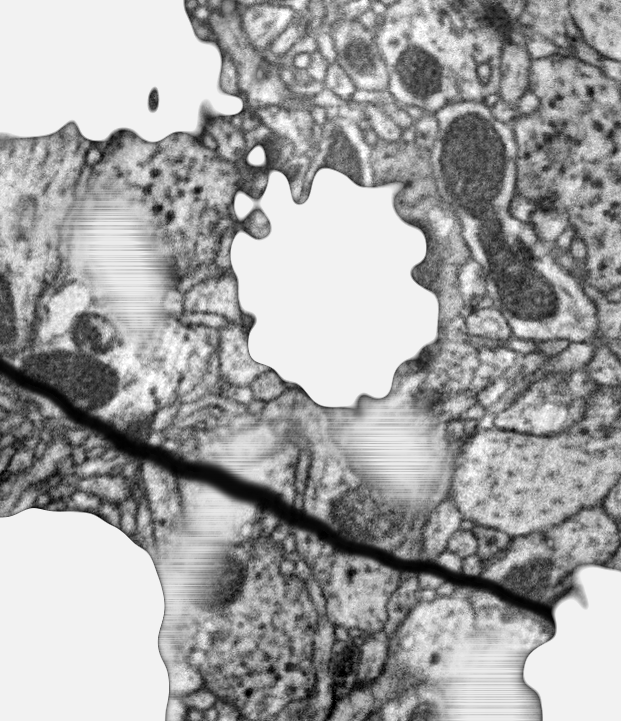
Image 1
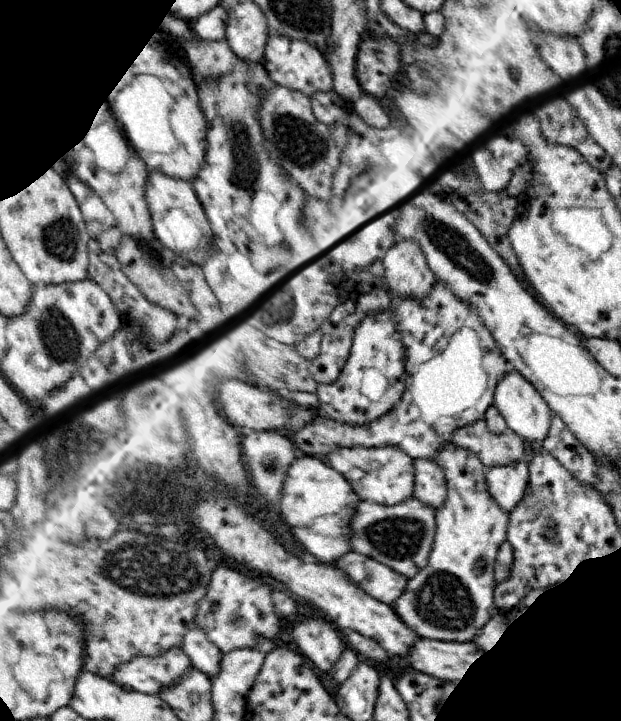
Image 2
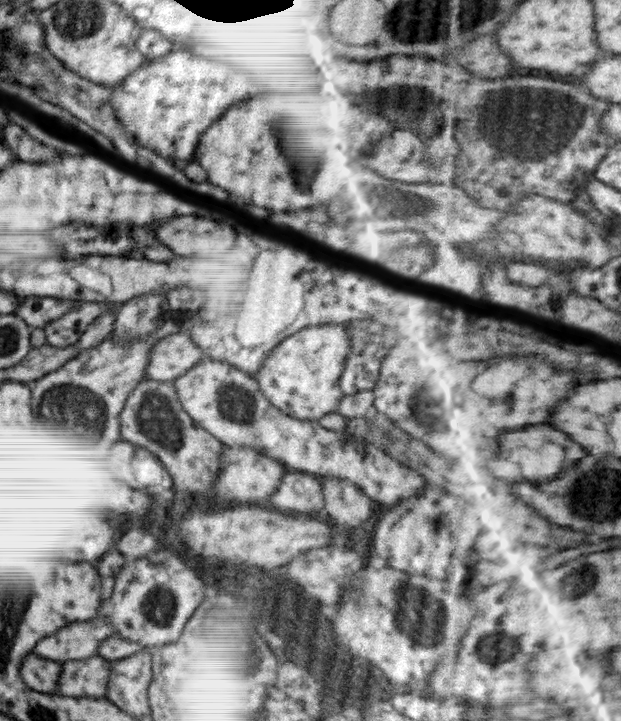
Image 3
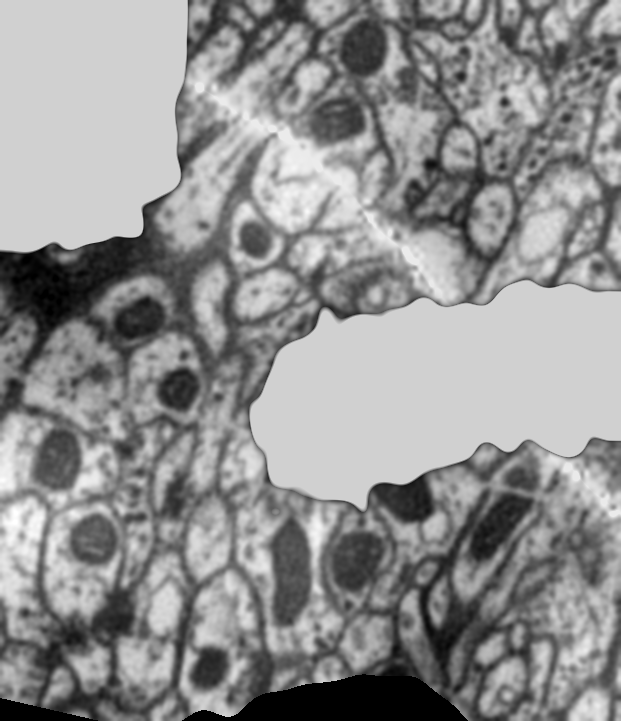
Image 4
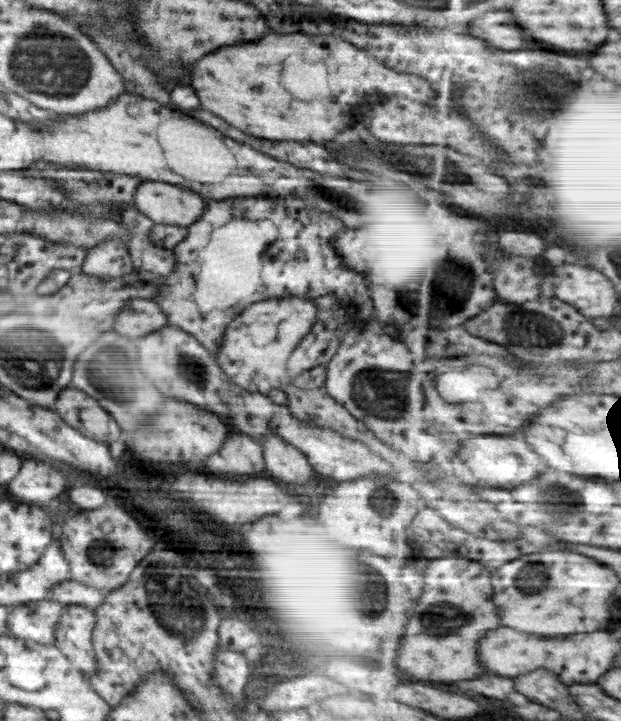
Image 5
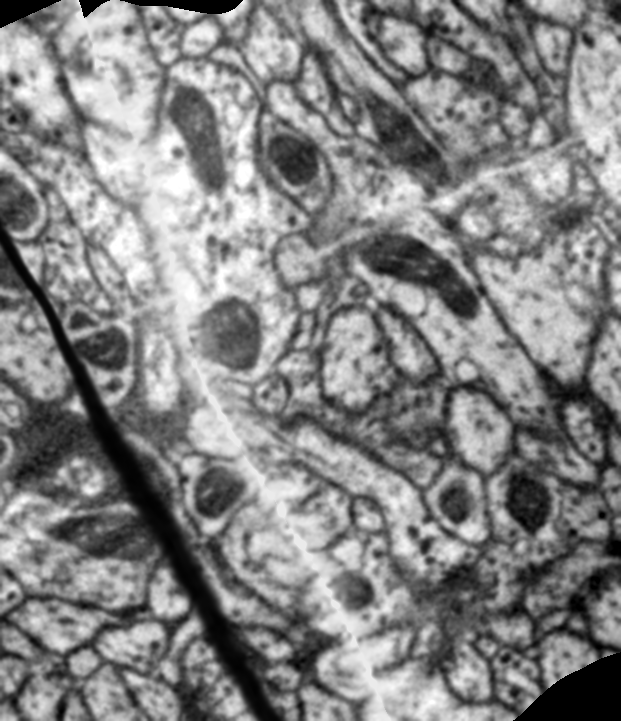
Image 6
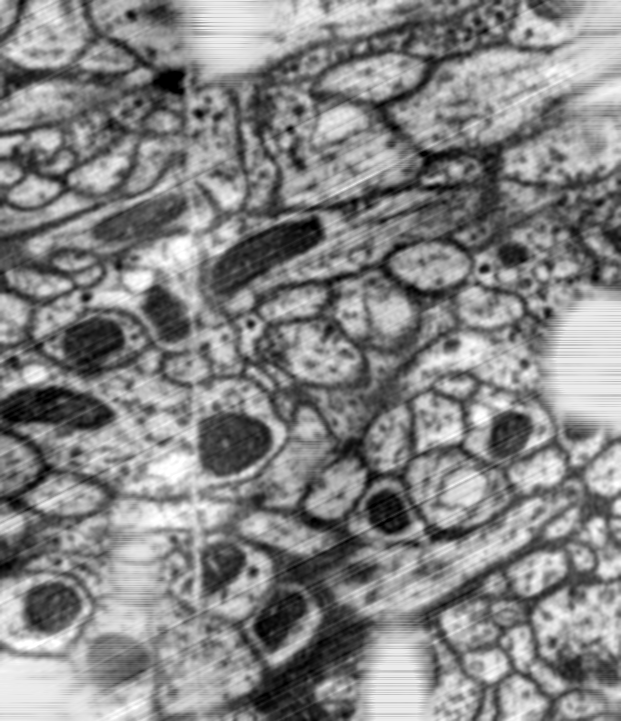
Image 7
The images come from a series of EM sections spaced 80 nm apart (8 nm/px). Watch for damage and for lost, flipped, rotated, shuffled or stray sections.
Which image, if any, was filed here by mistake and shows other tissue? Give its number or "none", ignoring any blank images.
1

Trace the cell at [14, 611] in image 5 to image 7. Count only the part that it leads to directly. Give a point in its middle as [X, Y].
[522, 705]

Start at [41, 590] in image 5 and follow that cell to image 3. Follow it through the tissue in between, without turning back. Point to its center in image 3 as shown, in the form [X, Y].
[80, 640]

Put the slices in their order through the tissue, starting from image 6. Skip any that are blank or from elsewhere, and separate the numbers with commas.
6, 7, 4, 2, 5, 3

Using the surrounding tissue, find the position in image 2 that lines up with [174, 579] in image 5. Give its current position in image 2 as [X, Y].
[180, 561]

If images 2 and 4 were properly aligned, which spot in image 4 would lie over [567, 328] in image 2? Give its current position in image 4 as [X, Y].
[560, 267]

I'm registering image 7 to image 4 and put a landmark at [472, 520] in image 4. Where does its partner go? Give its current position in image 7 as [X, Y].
[153, 242]

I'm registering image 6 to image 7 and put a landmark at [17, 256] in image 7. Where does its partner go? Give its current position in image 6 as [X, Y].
[336, 54]

